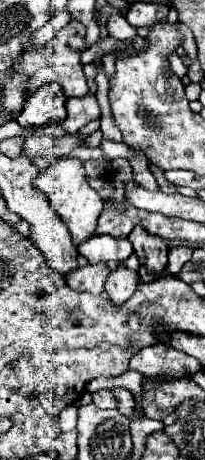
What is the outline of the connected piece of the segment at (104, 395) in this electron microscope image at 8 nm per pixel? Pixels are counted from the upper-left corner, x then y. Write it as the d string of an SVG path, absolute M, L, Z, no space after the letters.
M96 390L92 394L92 402L98 406L98 408L114 408L116 406L116 398L110 390Z

